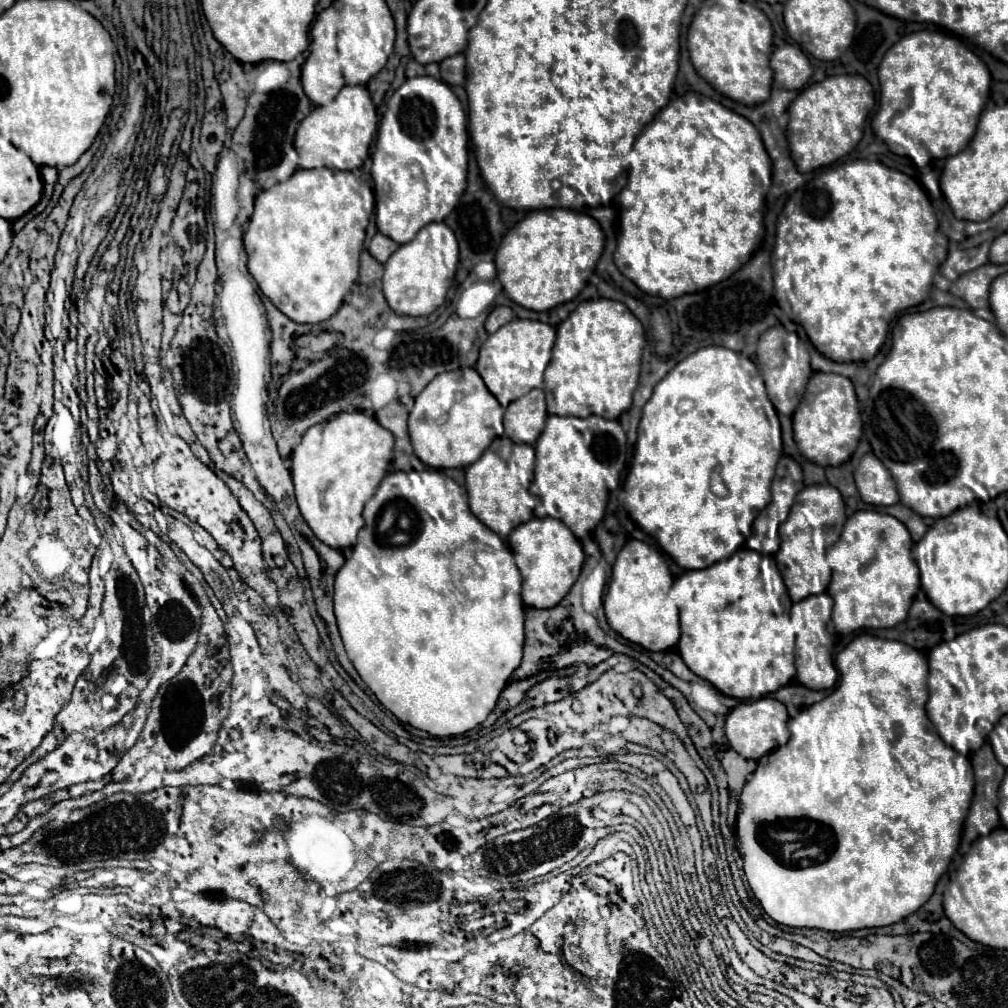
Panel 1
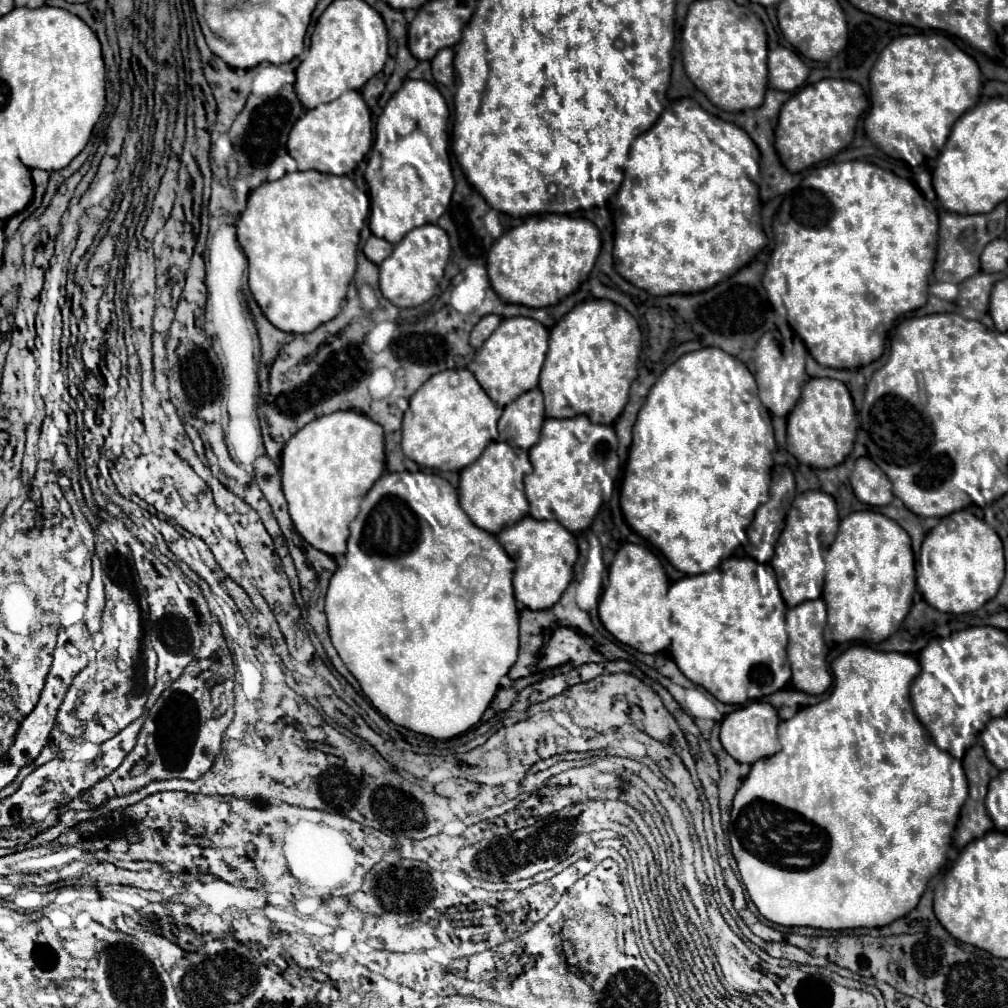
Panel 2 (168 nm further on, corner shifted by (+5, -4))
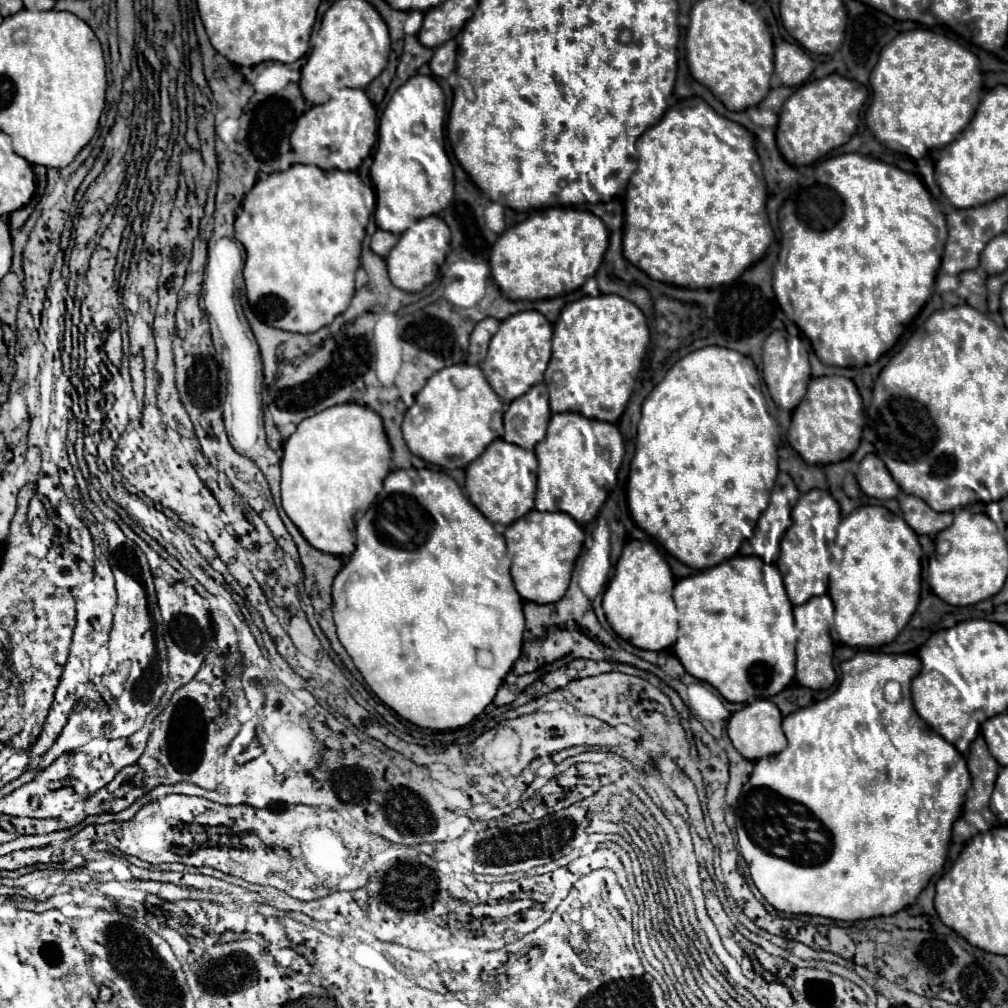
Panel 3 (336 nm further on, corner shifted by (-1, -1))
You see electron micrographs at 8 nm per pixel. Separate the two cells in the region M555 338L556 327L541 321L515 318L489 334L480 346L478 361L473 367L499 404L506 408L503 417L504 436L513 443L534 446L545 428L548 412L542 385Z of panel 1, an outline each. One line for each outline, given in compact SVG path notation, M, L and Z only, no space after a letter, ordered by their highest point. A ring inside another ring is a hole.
M515 318L495 333L489 334L488 339L481 344L478 361L473 367L503 408L507 408L512 401L523 397L531 389L542 388L555 338L556 327L541 321Z
M542 388L531 389L507 406L503 417L504 436L513 443L534 446L545 428L547 417L546 398Z

